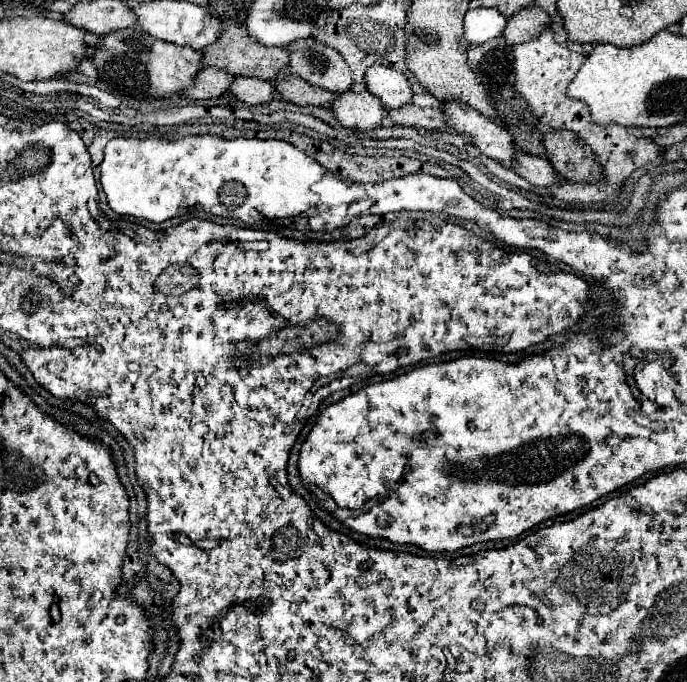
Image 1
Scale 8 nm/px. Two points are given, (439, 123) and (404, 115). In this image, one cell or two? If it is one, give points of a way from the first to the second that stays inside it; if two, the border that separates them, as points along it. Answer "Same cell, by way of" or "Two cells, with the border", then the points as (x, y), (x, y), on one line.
Same cell, by way of (422, 122)

